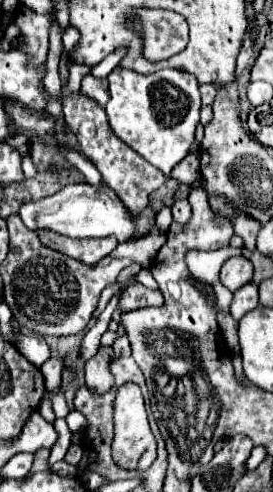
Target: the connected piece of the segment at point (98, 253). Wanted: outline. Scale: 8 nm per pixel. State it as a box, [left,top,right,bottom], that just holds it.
[37,231,119,265]

